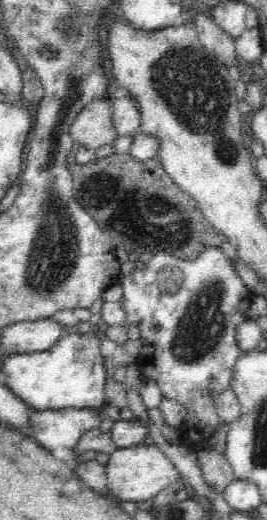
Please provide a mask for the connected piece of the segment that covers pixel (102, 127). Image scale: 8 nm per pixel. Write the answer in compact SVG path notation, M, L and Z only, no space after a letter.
M105 97L90 101L82 108L70 126L70 137L76 148L82 147L95 150L104 145L110 145L117 139L117 131L112 123L111 99Z

